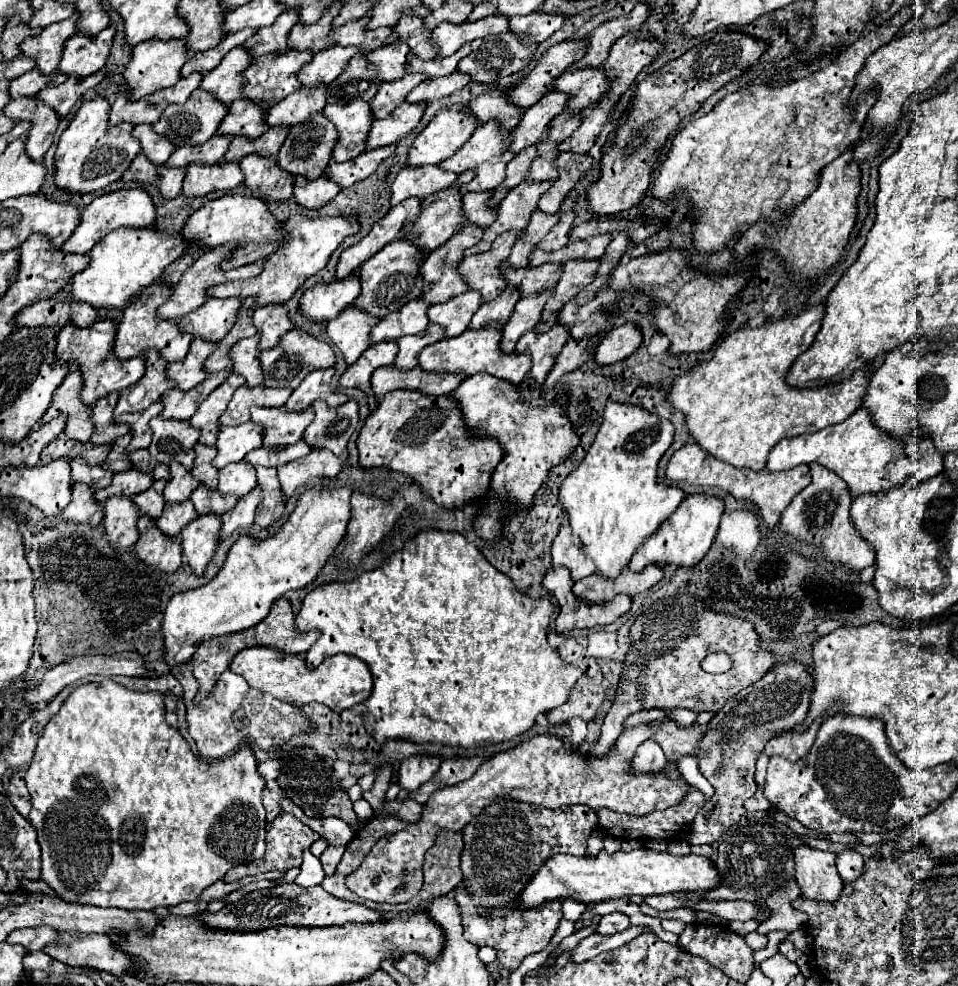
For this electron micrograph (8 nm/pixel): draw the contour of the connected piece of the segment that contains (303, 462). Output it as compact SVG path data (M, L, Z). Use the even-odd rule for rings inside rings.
M311 449L307 457L301 457L289 465L281 465L277 471L285 499L289 499L299 485L313 485L321 479L333 479L341 471L345 459L347 453L335 457L327 449Z

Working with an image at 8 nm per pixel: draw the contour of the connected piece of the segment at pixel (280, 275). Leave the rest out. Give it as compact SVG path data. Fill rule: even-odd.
M293 215L289 221L285 221L285 229L289 233L289 243L283 245L279 251L269 255L263 273L239 281L239 283L225 283L209 289L211 297L257 297L255 309L265 307L265 305L275 305L275 303L285 303L293 297L293 293L317 271L321 271L333 251L341 245L341 241L349 235L355 235L359 231L359 221L357 217L307 217L307 215Z

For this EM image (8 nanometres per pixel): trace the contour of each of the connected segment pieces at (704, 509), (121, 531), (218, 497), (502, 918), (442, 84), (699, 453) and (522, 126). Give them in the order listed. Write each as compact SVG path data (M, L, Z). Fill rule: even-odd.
M705 493L687 495L683 499L683 503L677 507L677 511L673 511L661 523L657 533L653 533L653 537L649 537L649 541L645 541L645 545L641 545L641 549L637 549L637 553L629 561L629 569L639 573L647 565L667 565L667 563L675 565L675 567L693 567L693 565L697 565L705 557L705 553L709 551L709 547L715 539L721 515L723 515L721 497L705 495Z
M111 497L103 505L105 517L105 529L109 535L111 545L129 549L131 545L137 543L137 519L139 519L139 509L133 505L133 499L129 497Z
M203 485L197 487L191 495L191 501L197 509L199 515L209 515L209 513L215 513L215 515L223 515L225 511L229 511L231 507L235 507L235 503L239 501L237 497L229 495L225 497L223 493L217 493L217 491L211 491L211 489L205 489Z
M513 799L497 801L485 811L481 811L473 821L469 821L463 829L463 853L461 853L461 871L463 871L463 883L455 889L455 901L461 907L461 919L463 919L463 937L469 939L475 945L491 945L497 949L497 961L507 969L517 969L521 961L527 955L543 951L551 937L557 931L557 925L563 917L561 913L561 901L553 901L553 905L541 905L541 909L521 909L511 895L521 893L525 885L533 879L533 873L539 869L541 863L549 859L549 855L567 853L567 855L585 855L587 839L591 831L597 829L597 815L593 809L585 805L567 805L559 809L545 809L531 803L521 803ZM483 895L497 895L487 903L487 911L483 915Z
M451 73L445 77L437 77L437 79L427 79L421 85L417 85L409 95L407 101L409 103L419 103L419 101L435 101L441 97L449 97L451 93L463 89L471 79L465 77L463 73Z
M691 441L673 453L667 465L667 479L687 481L699 487L721 487L737 499L749 499L759 507L765 527L773 527L779 521L783 509L791 503L791 499L811 483L811 473L807 465L797 465L797 469L787 469L781 473L769 473L767 469L761 469L761 473L753 473L753 469L737 469L733 465L725 465L723 461L709 457L709 453L705 453L695 441Z
M553 91L545 97L541 97L541 101L537 101L537 105L529 107L525 111L521 123L513 131L513 143L509 145L509 151L517 155L521 149L539 143L549 133L551 121L567 107L567 99L569 99L567 93Z

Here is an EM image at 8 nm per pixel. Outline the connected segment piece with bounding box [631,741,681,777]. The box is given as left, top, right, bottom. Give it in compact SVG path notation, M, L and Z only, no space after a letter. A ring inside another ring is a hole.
M645 741L639 745L633 761L631 761L631 769L637 773L657 773L657 771L667 771L669 777L681 777L679 769L673 767L671 763L667 763L663 749L655 743L655 741Z

